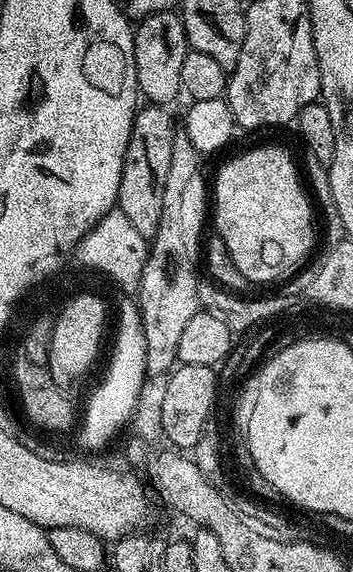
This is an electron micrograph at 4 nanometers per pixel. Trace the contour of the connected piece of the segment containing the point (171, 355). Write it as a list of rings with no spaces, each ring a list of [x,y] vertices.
[[[184,136],[174,137],[171,172],[167,172],[167,192],[163,192],[163,216],[148,247],[139,287],[139,307],[146,336],[145,376],[149,380],[168,379],[178,365],[177,353],[183,328],[187,328],[191,316],[195,316],[199,309],[197,262],[199,266],[199,247],[203,242],[201,229],[205,222],[207,226],[207,206],[205,210],[205,178],[197,161],[199,155],[191,140]]]

